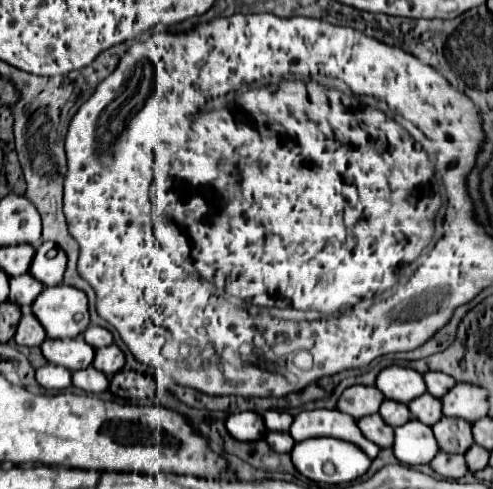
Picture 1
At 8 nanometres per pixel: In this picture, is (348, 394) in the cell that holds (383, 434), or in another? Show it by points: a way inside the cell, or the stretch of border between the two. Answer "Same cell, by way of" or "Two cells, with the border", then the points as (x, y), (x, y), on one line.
Two cells, with the border (357, 420), (362, 419), (367, 415), (372, 415), (373, 413), (379, 412)

